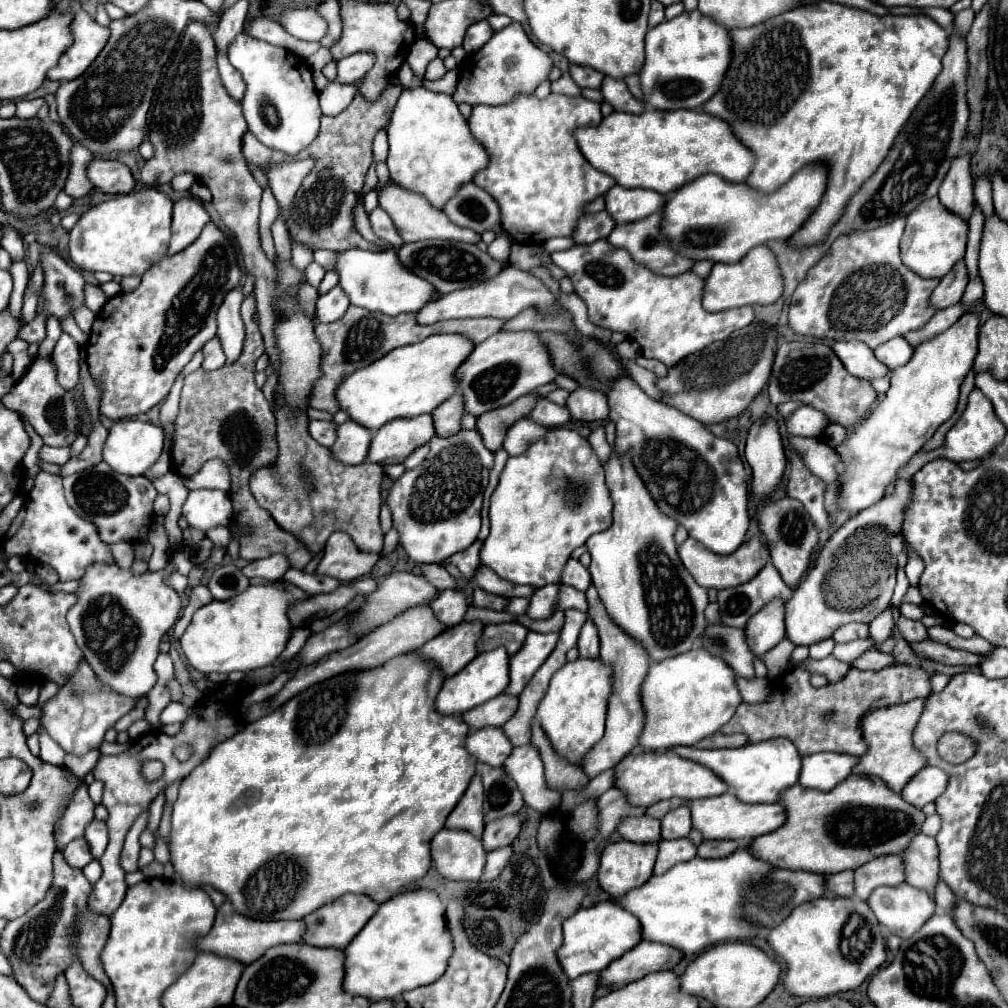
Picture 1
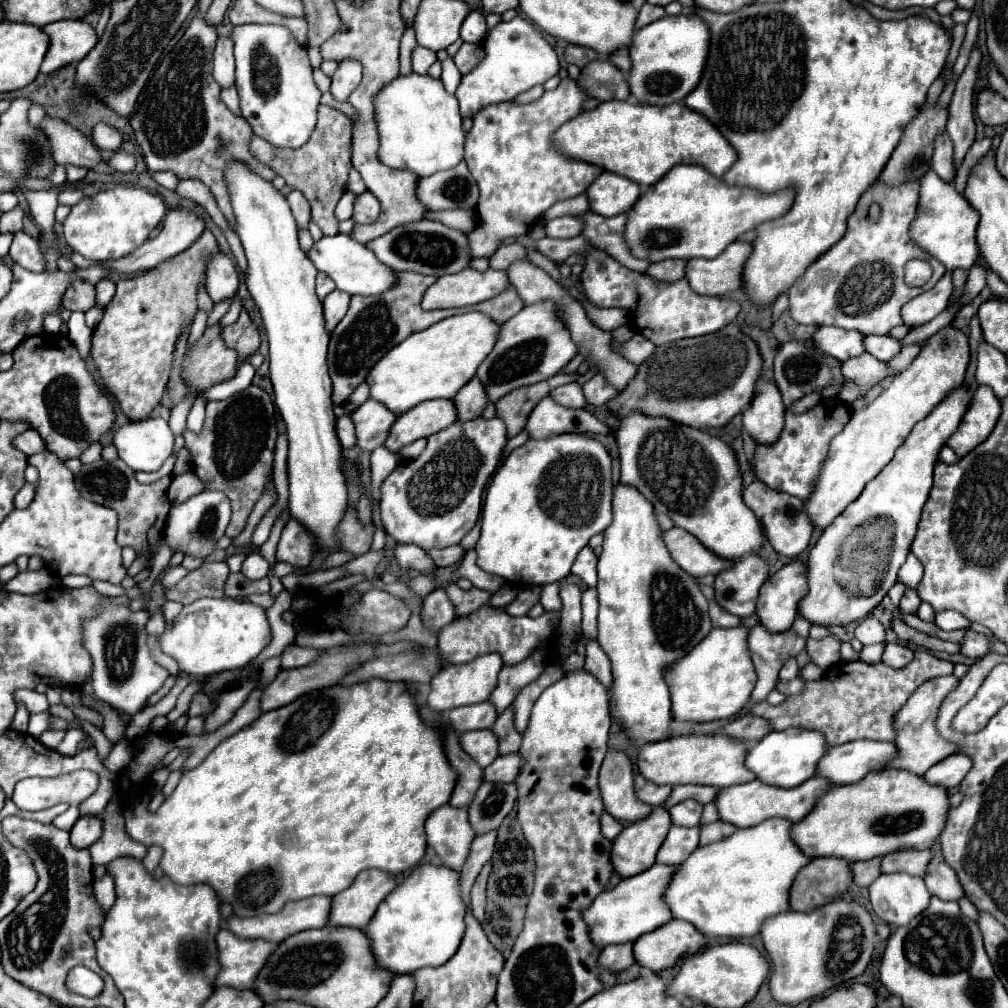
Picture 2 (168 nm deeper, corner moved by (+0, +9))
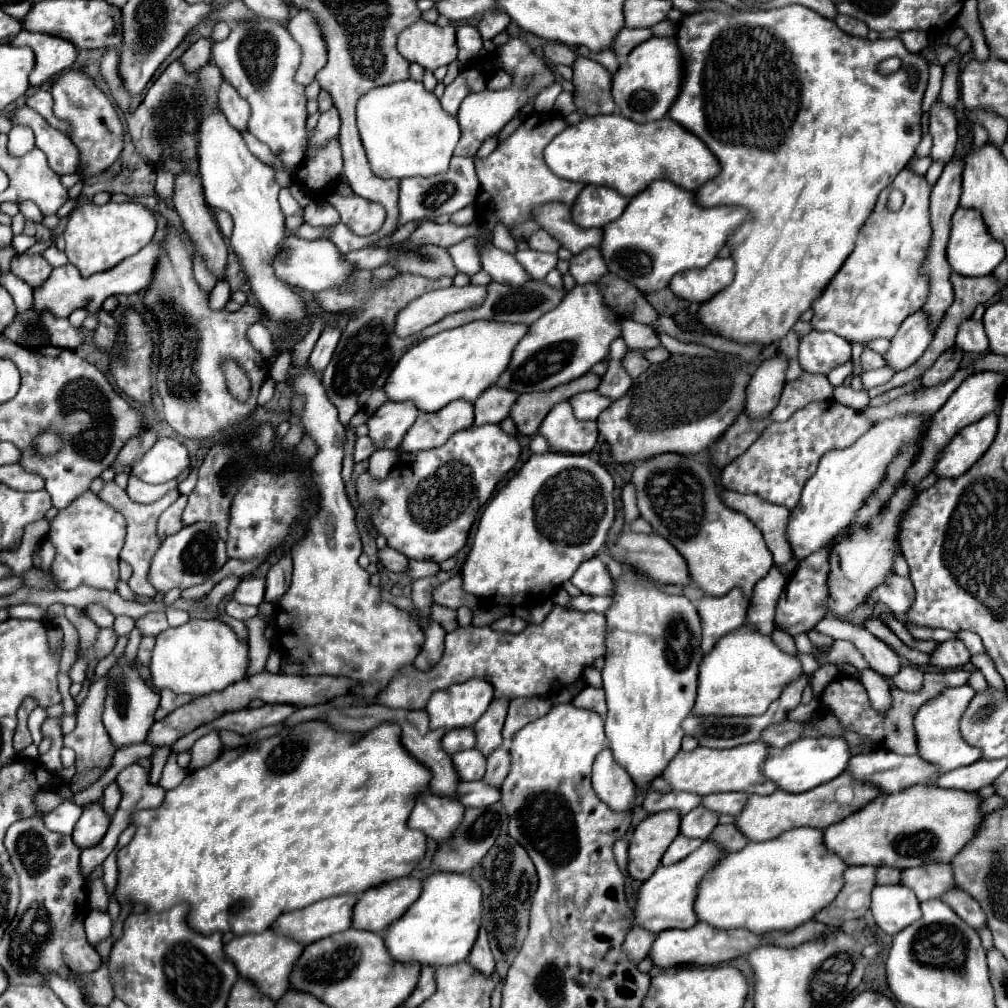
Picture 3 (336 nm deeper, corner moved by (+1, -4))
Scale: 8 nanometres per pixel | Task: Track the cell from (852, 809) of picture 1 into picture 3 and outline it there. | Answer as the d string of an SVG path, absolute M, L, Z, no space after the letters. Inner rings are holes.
M917 784L917 786L909 786L909 788L903 788L903 790L893 792L893 794L879 794L875 800L871 800L869 804L865 804L861 810L849 814L845 820L835 822L829 828L825 828L823 830L823 846L827 850L835 852L847 866L893 866L893 868L905 870L909 866L901 866L901 862L949 862L973 838L973 834L977 832L977 826L979 826L979 822L983 818L983 814L979 812L979 804L981 804L981 798L977 794L973 794L973 792L965 794L961 790L945 790L945 788L939 788L939 786L933 786L933 784L931 786L919 786Z

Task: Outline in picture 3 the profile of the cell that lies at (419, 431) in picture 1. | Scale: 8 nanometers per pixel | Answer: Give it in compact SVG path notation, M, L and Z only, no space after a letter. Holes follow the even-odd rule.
M451 402L439 412L421 412L415 424L405 434L399 452L421 452L443 446L451 434L473 426L473 404L471 402Z

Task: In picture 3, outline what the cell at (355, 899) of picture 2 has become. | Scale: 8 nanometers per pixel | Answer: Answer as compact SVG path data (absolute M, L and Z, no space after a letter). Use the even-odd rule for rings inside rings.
M399 878L381 886L365 890L355 908L351 928L383 934L391 922L395 922L407 906L421 894L421 882L413 878Z

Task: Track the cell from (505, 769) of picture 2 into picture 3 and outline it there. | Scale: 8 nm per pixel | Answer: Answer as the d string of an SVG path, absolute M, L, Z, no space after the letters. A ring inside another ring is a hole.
M483 780L477 782L461 782L459 784L459 802L463 806L491 806L493 802L501 800L501 788L491 786Z

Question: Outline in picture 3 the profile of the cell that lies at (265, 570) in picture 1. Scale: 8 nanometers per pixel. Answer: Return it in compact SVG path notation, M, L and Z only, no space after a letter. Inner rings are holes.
M247 576L239 582L237 590L233 592L233 600L241 604L259 606L265 598L265 578L261 576Z

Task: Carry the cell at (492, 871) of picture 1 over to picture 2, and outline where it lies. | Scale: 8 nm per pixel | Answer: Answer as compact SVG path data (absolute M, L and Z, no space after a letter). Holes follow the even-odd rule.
M486 863L472 887L472 893L470 893L470 909L472 909L472 915L478 919L478 923L482 925L484 921L484 907L486 907L486 879L488 879L488 873L490 873L490 863Z

